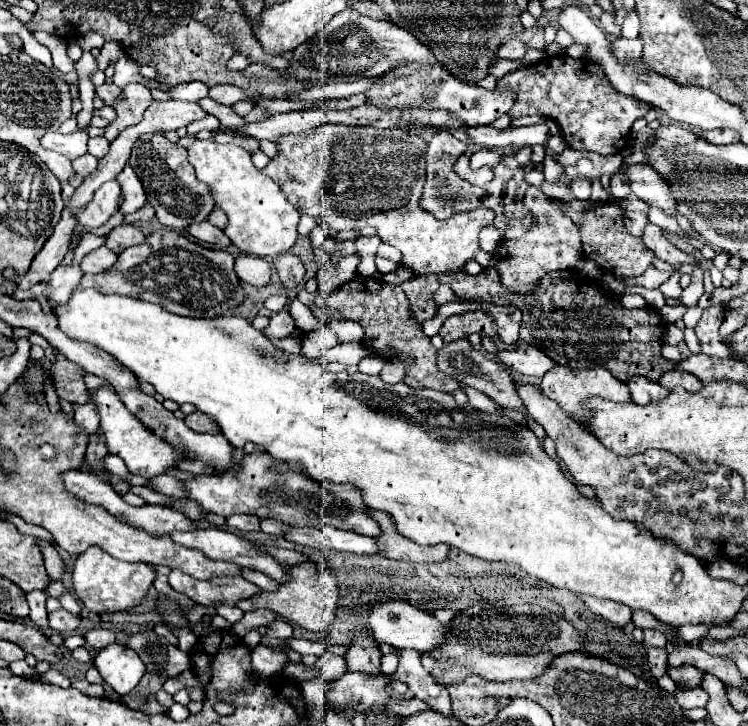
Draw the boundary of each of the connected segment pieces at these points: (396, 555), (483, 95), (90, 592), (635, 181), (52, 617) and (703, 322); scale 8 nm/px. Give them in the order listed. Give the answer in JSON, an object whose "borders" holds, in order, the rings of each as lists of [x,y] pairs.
{"borders":[[[[368,510],[368,516],[372,516],[382,528],[382,534],[376,538],[376,542],[380,544],[382,556],[394,558],[394,560],[404,560],[404,562],[418,562],[418,564],[442,562],[448,556],[446,544],[444,546],[438,544],[436,548],[424,548],[424,546],[404,538],[402,534],[398,534],[394,520],[390,516],[386,516],[384,512]]],[[[404,64],[398,66],[384,76],[368,90],[370,104],[378,108],[404,108],[404,106],[420,106],[420,108],[444,108],[450,114],[458,116],[464,120],[468,126],[478,126],[478,124],[492,124],[496,118],[506,114],[514,100],[516,94],[506,90],[484,90],[474,84],[466,84],[458,78],[454,78],[448,70],[440,66],[428,66],[428,64]]],[[[90,546],[84,554],[78,556],[74,562],[74,572],[72,572],[74,594],[92,612],[128,610],[142,604],[154,580],[156,580],[156,570],[150,564],[120,562],[118,558],[110,556],[98,546]]],[[[636,164],[620,170],[630,182],[632,192],[644,200],[648,206],[656,206],[662,210],[676,210],[676,196],[670,190],[670,182],[662,178],[650,164]]],[[[60,608],[56,612],[50,612],[48,614],[48,620],[50,620],[50,630],[52,632],[58,632],[58,634],[66,634],[66,632],[72,632],[78,628],[80,624],[80,618],[70,614],[68,610]]],[[[710,306],[704,310],[698,326],[696,326],[696,336],[700,340],[702,352],[704,354],[712,354],[716,358],[732,358],[732,352],[728,346],[724,346],[720,342],[718,336],[718,328],[720,328],[720,320],[724,318],[724,308],[722,306]]]]}

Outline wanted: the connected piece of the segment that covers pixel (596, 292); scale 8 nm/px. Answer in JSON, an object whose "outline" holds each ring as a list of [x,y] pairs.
{"outline":[[[574,270],[548,274],[536,298],[520,300],[522,328],[518,344],[532,344],[556,364],[570,368],[608,368],[626,382],[640,374],[658,380],[674,362],[660,356],[664,320],[654,308],[624,308],[620,298]]]}

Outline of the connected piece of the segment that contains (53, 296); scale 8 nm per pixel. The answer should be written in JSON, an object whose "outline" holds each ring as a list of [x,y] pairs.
{"outline":[[[58,266],[50,274],[50,280],[48,280],[52,291],[46,291],[42,283],[32,286],[31,291],[40,303],[43,312],[51,312],[52,302],[64,304],[74,292],[74,288],[80,286],[80,278],[82,278],[80,266]]]}

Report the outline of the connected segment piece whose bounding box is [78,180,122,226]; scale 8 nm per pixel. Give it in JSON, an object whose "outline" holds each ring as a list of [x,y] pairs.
{"outline":[[[116,180],[106,182],[96,190],[92,202],[86,206],[86,210],[78,212],[78,220],[82,226],[102,226],[108,222],[108,218],[118,210],[118,198],[122,190]]]}

